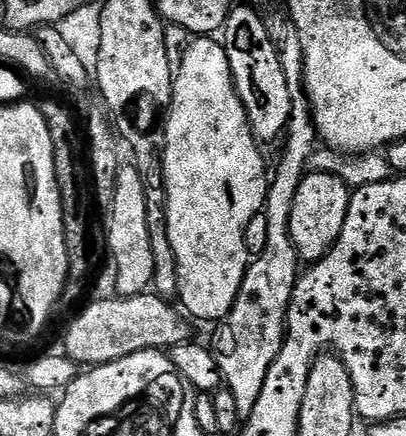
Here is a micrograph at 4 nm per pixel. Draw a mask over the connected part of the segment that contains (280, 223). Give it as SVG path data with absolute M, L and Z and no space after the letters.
M289 23L286 24L286 29L276 30L275 37L279 42L283 75L287 75L293 106L291 107L289 127L283 137L285 150L281 153L281 162L277 165L277 174L275 172L272 174L269 194L263 210L267 219L267 247L263 247L263 251L250 260L249 269L243 279L243 287L239 287L239 295L235 299L231 311L225 320L220 322L221 334L217 337L217 345L215 344L217 370L221 373L224 388L229 389L231 395L235 395L235 404L239 407L242 418L245 419L248 419L251 413L255 411L255 403L259 403L259 395L263 395L263 383L267 379L267 371L271 371L271 363L275 363L281 350L281 344L285 342L285 320L289 317L289 304L293 298L299 276L299 268L297 269L299 258L291 233L291 209L295 203L295 191L299 191L299 183L304 179L307 172L305 164L308 163L309 156L316 151L317 145L319 146L317 125L313 122L313 111L309 107L309 98L306 97L303 88L305 55L303 43L299 39L299 31Z

